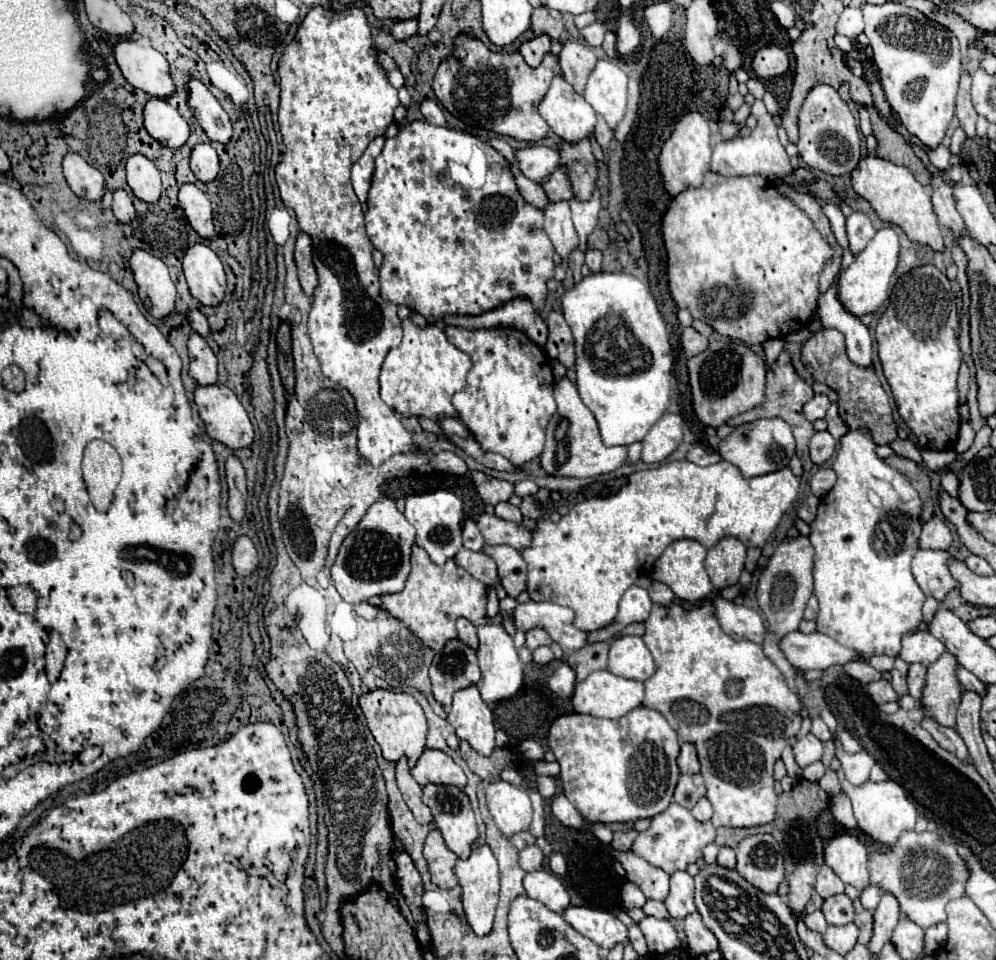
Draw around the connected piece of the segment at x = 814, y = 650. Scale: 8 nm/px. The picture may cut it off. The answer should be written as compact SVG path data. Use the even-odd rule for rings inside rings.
M792 631L780 639L780 649L786 659L800 669L826 669L830 665L844 665L858 659L854 649L840 645L818 631L810 635Z

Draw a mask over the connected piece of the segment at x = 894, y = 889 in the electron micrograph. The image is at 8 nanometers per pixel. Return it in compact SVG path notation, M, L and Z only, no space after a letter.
M908 831L898 837L896 845L892 845L888 853L878 853L878 851L868 853L868 873L870 873L870 885L880 887L882 893L892 893L900 903L900 911L906 913L908 919L912 919L922 929L928 929L930 925L946 921L948 901L966 895L964 885L968 881L968 863L964 861L964 857L960 857L956 845L946 843L938 831L924 831L924 833Z

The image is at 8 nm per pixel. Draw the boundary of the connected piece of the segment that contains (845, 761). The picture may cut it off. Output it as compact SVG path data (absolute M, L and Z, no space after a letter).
M838 749L836 757L840 759L842 763L842 769L844 769L844 775L846 775L846 781L850 781L852 785L862 785L868 781L870 777L870 769L876 765L874 757L868 755L866 751L860 751L860 753L844 753Z

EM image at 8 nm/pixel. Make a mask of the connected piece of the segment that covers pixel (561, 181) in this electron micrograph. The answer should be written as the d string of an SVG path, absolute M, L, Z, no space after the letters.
M556 169L556 173L552 173L552 177L548 177L548 181L544 181L542 185L544 193L548 195L548 201L562 201L562 199L572 199L572 191L570 191L570 181L566 177L566 169Z

